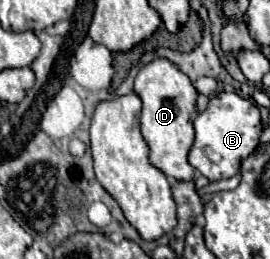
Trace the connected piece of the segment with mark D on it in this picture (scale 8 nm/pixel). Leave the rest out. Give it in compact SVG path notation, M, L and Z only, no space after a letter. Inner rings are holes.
M153 59L135 77L135 93L143 101L141 133L149 143L151 163L171 179L193 179L195 169L189 165L187 153L195 139L193 119L197 117L197 89L191 79L169 59Z

